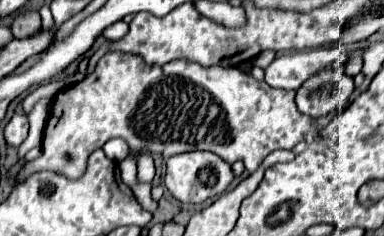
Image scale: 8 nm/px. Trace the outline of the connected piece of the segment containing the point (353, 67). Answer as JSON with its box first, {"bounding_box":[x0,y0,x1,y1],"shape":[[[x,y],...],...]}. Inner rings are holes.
{"bounding_box":[345,49,363,77],"shape":[[[361,49],[351,51],[351,59],[349,59],[349,63],[345,65],[345,73],[347,73],[349,77],[355,77],[355,75],[361,71],[361,67],[363,67],[363,61],[361,61],[359,53],[361,53]]]}

